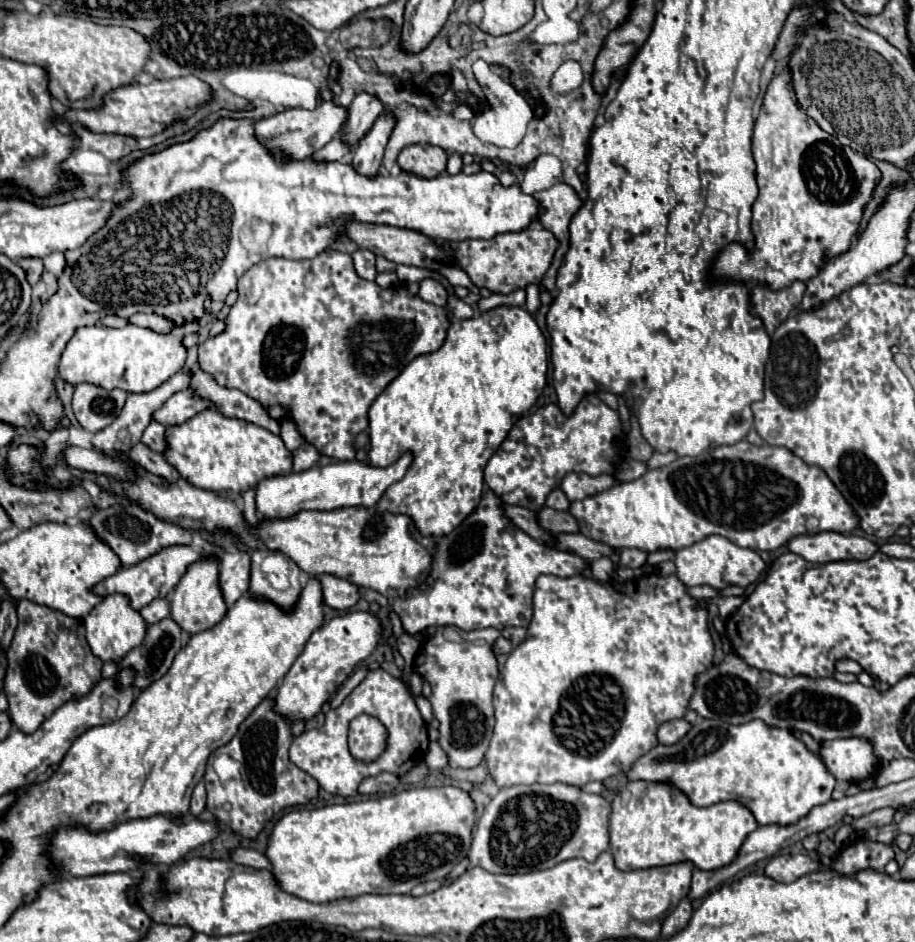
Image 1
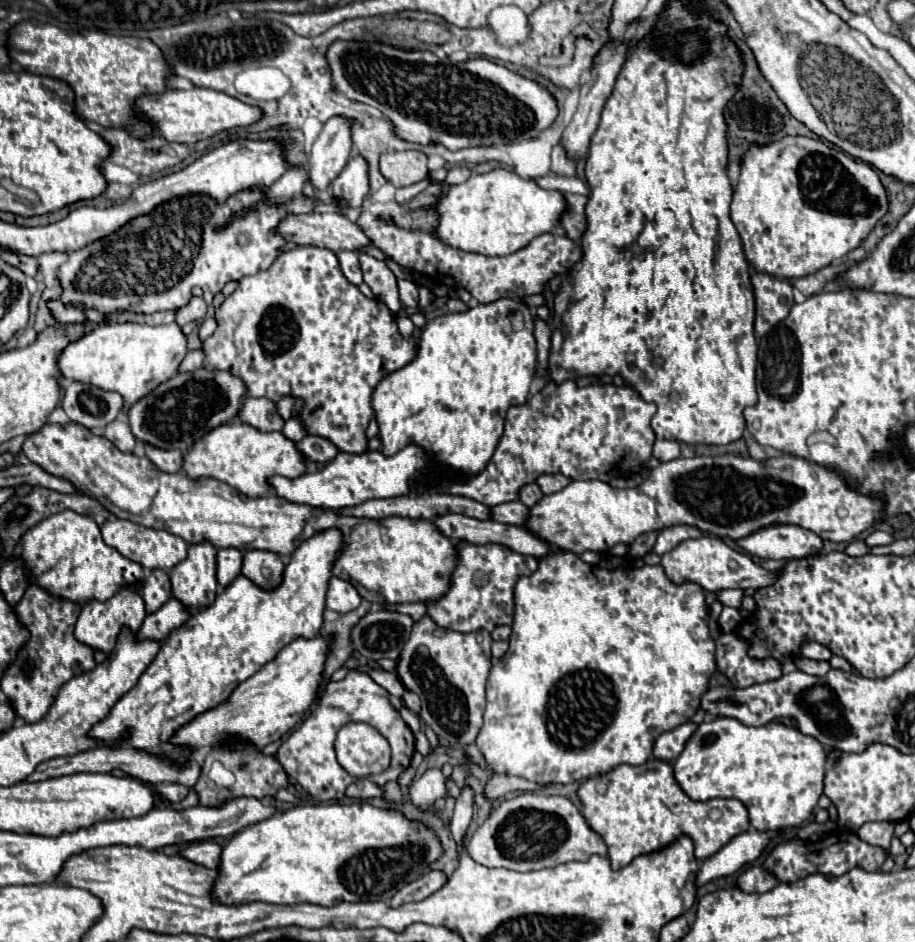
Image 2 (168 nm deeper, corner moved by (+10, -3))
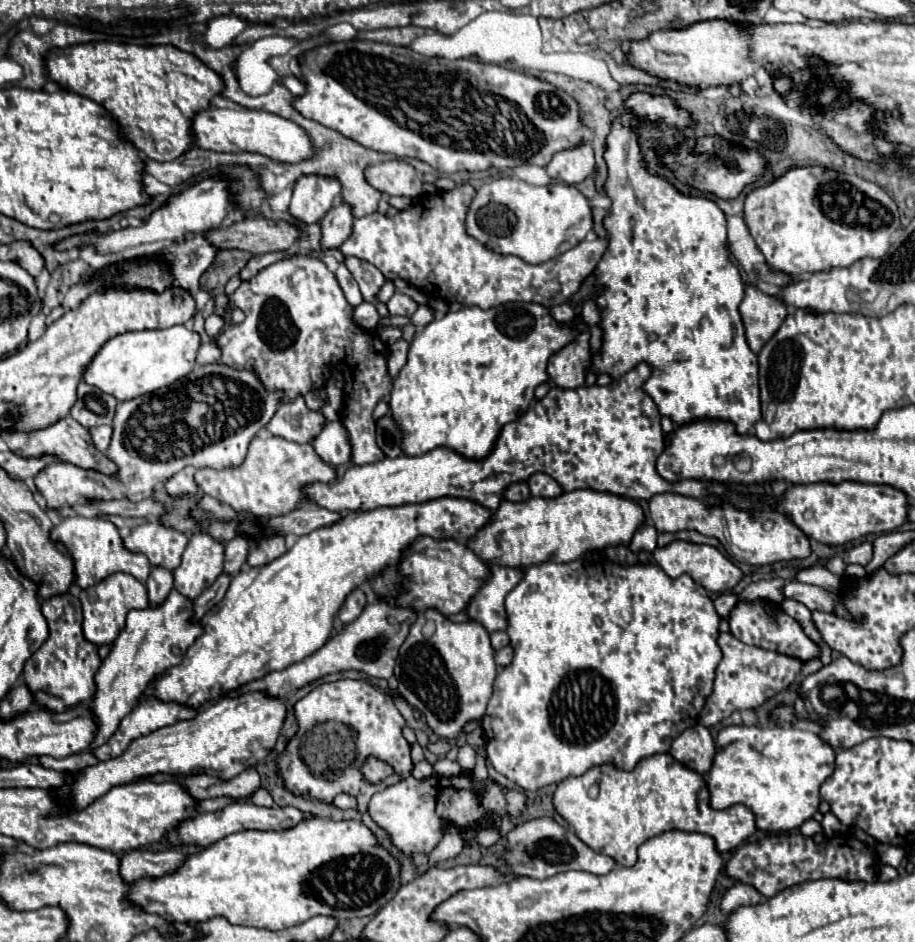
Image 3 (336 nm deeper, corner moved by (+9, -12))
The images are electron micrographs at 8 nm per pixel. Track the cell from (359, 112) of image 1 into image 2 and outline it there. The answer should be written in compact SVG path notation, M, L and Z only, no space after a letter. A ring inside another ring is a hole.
M335 115L323 125L309 157L309 179L315 189L325 189L347 165L353 153L351 129L353 119L343 115Z

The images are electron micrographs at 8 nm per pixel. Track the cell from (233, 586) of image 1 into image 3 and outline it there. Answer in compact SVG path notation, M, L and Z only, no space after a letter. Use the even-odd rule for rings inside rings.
M238 534L234 540L226 542L226 560L224 560L224 570L228 574L236 574L242 564L246 562L248 550L252 548L252 540L248 536Z

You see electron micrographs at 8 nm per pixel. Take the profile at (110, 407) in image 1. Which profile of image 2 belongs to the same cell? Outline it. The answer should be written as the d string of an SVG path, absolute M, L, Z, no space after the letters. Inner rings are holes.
M71 381L65 389L61 407L73 423L79 423L87 429L101 429L119 417L123 397L113 391Z

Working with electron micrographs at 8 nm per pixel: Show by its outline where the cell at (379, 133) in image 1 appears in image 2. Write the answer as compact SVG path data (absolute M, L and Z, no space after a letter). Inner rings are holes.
M361 155L349 159L341 175L333 181L333 197L339 207L357 207L369 193L369 169Z

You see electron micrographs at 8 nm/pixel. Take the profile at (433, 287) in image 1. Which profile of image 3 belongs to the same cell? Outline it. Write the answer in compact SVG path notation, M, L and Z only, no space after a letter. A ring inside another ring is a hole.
M394 292L394 296L386 302L386 306L388 306L388 312L392 316L412 316L418 308L418 304L402 292Z

